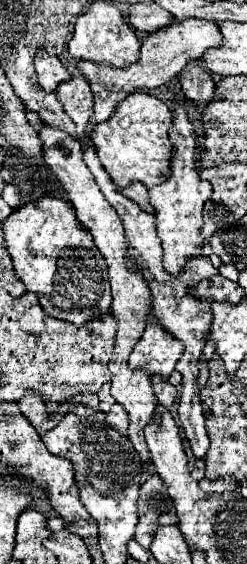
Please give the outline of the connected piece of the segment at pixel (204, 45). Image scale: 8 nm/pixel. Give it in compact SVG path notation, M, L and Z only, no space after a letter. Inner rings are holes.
M183 19L183 21L173 21L167 27L161 27L153 33L147 33L143 39L141 47L141 59L137 63L131 63L129 67L109 67L103 63L89 63L87 59L77 59L75 67L79 73L91 83L93 95L95 95L95 115L91 117L91 123L87 125L87 137L93 129L95 123L105 121L111 117L115 105L125 99L129 93L139 91L139 89L155 89L165 85L169 79L177 77L189 61L201 61L201 55L213 47L221 45L221 27L217 21L207 21L207 19Z

